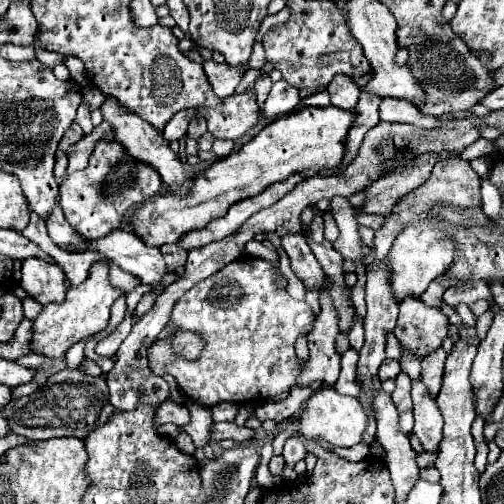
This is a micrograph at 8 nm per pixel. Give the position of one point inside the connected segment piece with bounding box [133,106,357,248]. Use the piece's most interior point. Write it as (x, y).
(307, 142)

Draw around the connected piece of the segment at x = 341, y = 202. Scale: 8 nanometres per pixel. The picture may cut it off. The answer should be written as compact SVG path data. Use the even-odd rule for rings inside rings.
M333 196L331 208L333 220L339 230L339 238L333 242L333 248L343 256L343 260L353 262L357 268L363 266L365 254L361 248L361 234L359 234L359 212L351 206L349 198Z

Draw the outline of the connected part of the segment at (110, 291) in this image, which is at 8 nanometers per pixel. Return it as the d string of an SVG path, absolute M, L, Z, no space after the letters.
M97 260L93 262L93 268L89 270L89 276L79 286L69 286L65 300L61 304L45 304L41 314L33 320L33 350L41 352L51 358L63 356L75 342L79 342L85 336L103 332L109 324L109 310L113 302L123 296L125 292L121 288L111 286L109 282L109 260Z

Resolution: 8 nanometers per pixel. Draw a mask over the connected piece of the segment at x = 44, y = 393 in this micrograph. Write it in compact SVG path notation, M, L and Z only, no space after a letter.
M65 368L49 376L43 388L23 396L15 404L15 414L9 420L9 426L15 434L29 440L49 440L55 436L75 436L85 440L89 432L103 426L113 412L115 408L109 404L109 390L103 378L85 376L79 368Z

